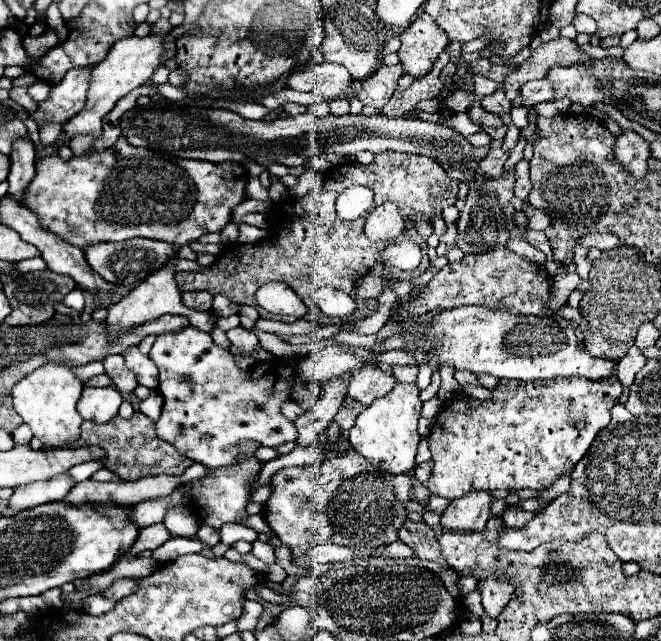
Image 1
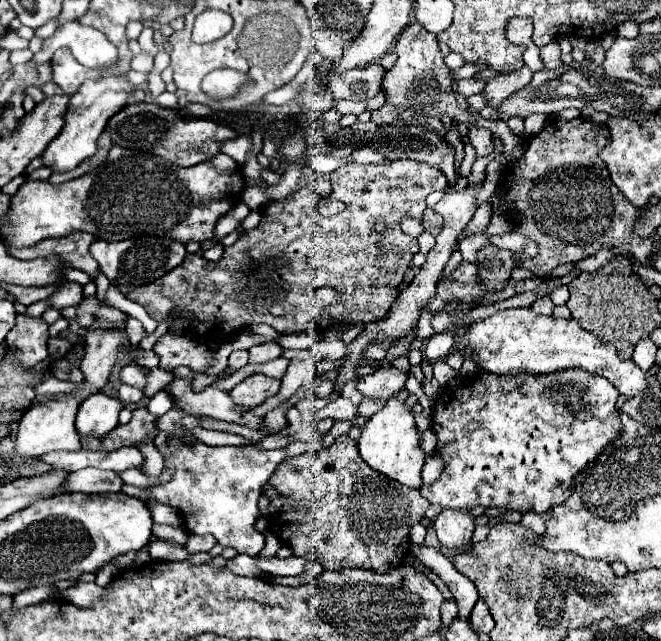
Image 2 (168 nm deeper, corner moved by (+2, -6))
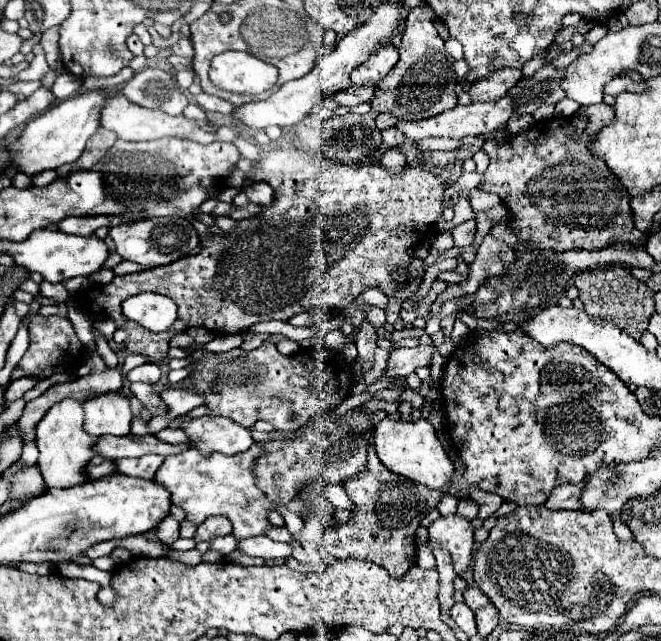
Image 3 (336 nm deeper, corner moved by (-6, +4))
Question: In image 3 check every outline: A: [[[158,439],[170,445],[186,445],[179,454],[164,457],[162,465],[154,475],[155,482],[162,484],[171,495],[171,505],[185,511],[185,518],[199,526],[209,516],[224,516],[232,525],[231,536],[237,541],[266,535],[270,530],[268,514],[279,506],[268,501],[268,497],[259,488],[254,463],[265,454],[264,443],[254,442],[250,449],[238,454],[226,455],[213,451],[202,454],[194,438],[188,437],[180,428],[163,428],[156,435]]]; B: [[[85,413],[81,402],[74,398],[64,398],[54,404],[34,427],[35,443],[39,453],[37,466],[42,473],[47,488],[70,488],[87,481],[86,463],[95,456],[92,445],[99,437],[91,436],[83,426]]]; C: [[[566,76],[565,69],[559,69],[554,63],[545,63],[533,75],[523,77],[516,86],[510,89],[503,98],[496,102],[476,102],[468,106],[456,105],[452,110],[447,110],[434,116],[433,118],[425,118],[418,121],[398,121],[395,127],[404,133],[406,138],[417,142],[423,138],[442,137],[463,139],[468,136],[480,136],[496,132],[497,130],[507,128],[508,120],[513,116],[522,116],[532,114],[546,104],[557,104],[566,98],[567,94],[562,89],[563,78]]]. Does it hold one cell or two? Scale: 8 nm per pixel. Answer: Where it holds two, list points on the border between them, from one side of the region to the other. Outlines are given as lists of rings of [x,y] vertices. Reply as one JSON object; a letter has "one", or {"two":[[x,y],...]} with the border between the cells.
{"A":"one","B":"one","C":"one"}

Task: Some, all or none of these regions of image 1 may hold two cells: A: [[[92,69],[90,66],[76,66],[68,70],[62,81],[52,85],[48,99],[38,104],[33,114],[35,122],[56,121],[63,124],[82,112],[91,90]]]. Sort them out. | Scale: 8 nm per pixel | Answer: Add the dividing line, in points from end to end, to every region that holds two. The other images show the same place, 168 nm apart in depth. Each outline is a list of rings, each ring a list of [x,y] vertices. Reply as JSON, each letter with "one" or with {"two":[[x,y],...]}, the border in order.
{"A":"one"}

